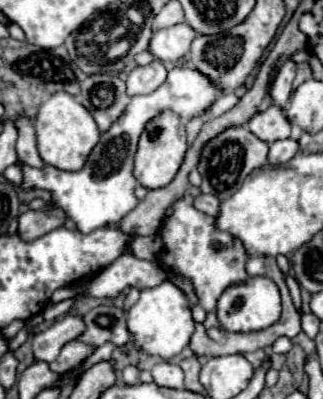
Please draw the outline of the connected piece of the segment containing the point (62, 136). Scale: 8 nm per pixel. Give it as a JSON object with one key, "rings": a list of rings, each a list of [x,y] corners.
{"rings":[[[55,93],[45,103],[41,103],[35,117],[35,133],[37,133],[37,149],[41,159],[47,165],[53,165],[61,171],[77,171],[85,165],[89,153],[99,141],[99,129],[91,117],[91,113],[75,101],[69,93]]]}

